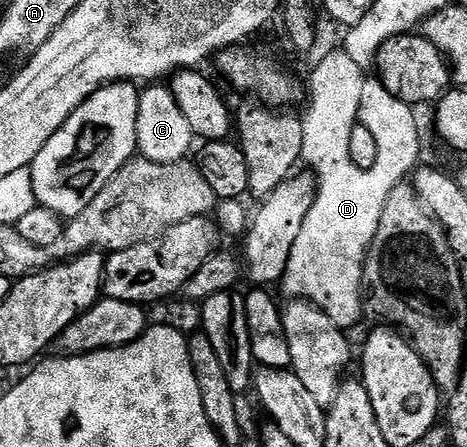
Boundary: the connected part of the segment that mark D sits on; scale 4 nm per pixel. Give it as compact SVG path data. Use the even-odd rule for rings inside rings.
M342 46L324 53L318 65L310 72L308 103L302 116L304 146L301 163L317 176L318 193L316 202L312 202L312 210L308 210L308 218L304 218L304 226L296 237L296 246L292 246L292 258L288 258L286 272L280 281L280 288L287 292L287 297L315 304L321 312L327 312L332 322L343 330L350 330L364 316L362 271L366 265L366 249L370 247L380 226L380 214L384 214L384 202L388 202L388 194L392 194L394 187L415 171L422 152L420 126L415 114L417 111L389 94L381 80L371 78L366 81L366 75ZM359 123L371 131L376 141L376 161L369 170L360 170L360 166L352 162L352 154L348 154L348 138L352 138L352 130Z

